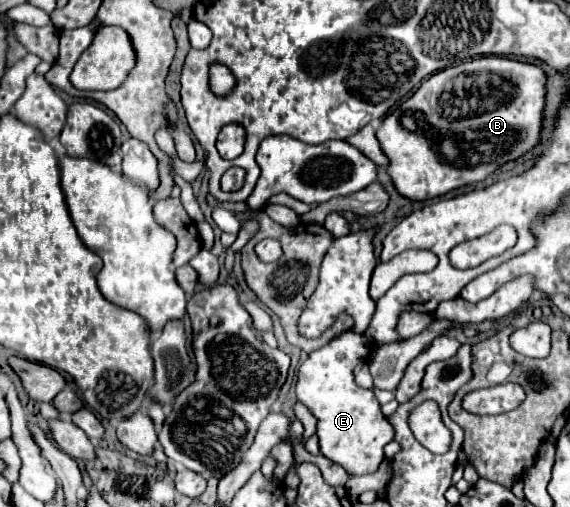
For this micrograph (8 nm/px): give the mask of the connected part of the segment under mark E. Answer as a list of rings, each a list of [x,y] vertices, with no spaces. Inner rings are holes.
[[[346,331],[334,337],[322,349],[316,349],[300,365],[296,381],[296,397],[318,419],[320,451],[326,459],[346,469],[348,475],[374,473],[384,459],[384,445],[394,439],[390,421],[382,415],[380,403],[372,391],[362,389],[354,381],[354,367],[368,357],[368,341],[364,335]]]

